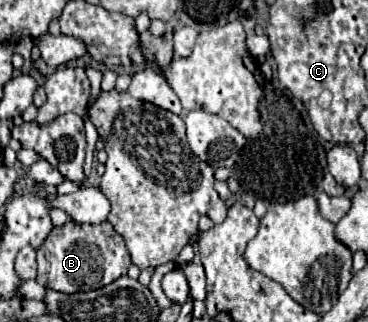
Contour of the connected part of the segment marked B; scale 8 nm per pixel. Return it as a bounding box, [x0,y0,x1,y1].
[38,222,130,292]

